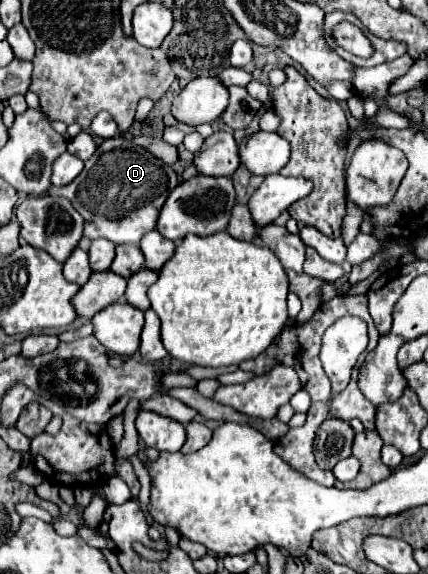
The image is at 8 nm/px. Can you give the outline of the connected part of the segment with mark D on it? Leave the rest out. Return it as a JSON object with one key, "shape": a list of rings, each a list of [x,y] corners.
{"shape":[[[114,136],[96,148],[96,154],[86,160],[78,178],[62,188],[52,186],[48,194],[64,196],[72,202],[86,220],[84,236],[90,240],[106,238],[114,244],[140,244],[140,238],[156,228],[158,212],[176,184],[178,176],[172,166],[166,166],[162,160],[124,136]]]}

